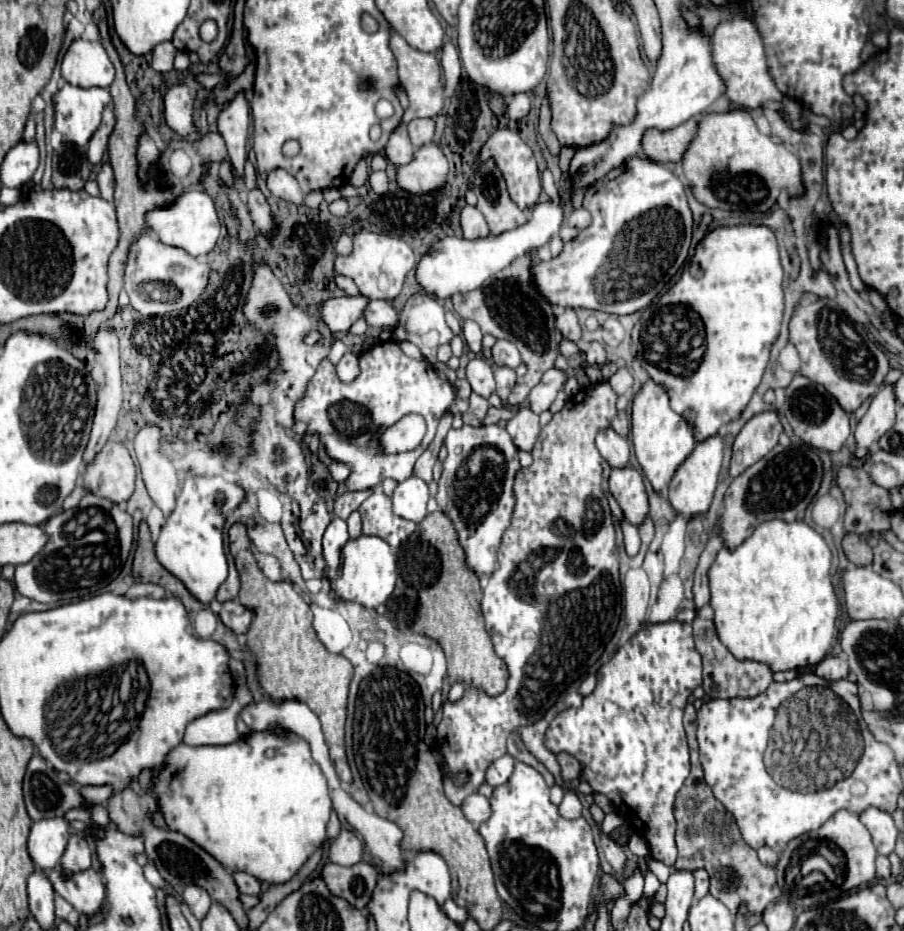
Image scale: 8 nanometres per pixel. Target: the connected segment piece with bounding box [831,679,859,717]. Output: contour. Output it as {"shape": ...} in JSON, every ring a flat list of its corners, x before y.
{"shape":[[839,679,831,683,831,689,851,707,851,711,859,717,859,699,857,699,857,685,849,683,847,679]]}

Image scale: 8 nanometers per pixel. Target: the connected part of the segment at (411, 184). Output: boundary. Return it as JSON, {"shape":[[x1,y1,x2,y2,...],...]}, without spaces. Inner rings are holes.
{"shape":[[429,143,415,151,411,163,397,169,397,183,413,195,425,195,429,191,441,191,447,173,449,165,445,155,435,143]]}

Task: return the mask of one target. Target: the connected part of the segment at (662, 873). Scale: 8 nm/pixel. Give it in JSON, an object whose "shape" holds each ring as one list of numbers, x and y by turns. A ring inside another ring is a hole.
{"shape":[[649,859,647,861,647,869,661,881,661,883,665,883,670,876,670,868,667,865,663,865,661,861,657,861,657,859]]}

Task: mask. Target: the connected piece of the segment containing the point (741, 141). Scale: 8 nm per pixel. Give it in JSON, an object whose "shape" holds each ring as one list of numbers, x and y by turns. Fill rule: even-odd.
{"shape":[[745,109,701,115,697,135,683,155,683,173,691,183,693,197,717,209,769,211,779,197,779,189,787,189,789,195,803,193,799,159,783,143,773,143,769,135,759,133]]}

